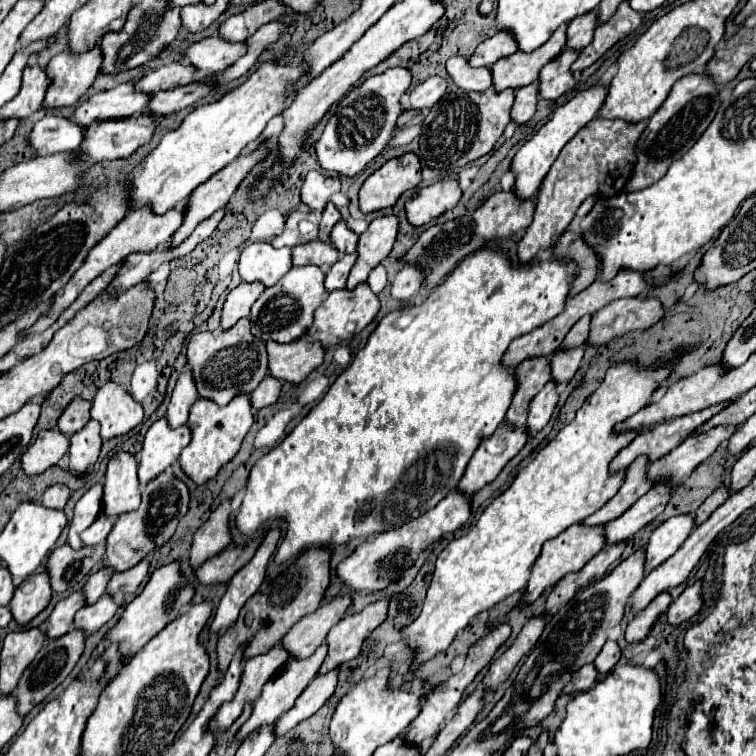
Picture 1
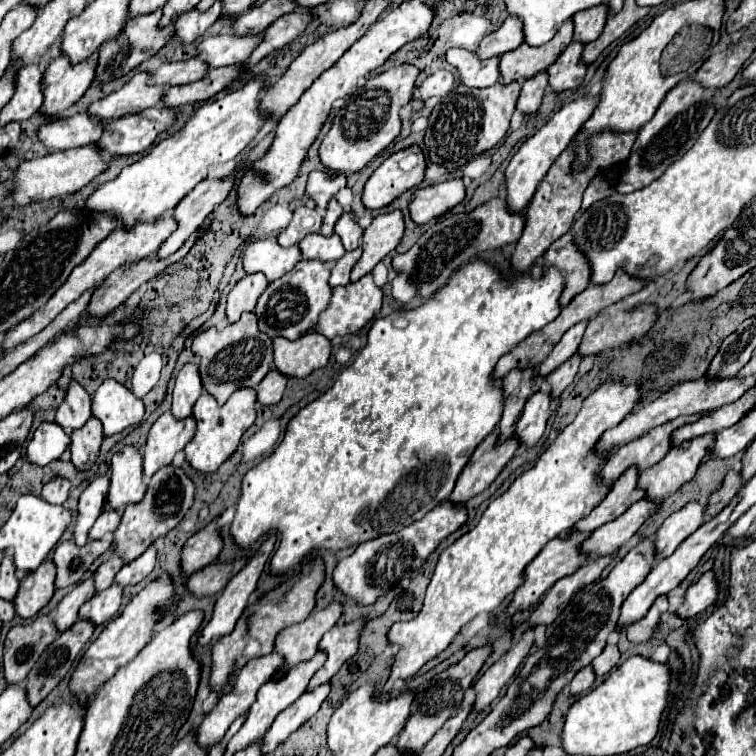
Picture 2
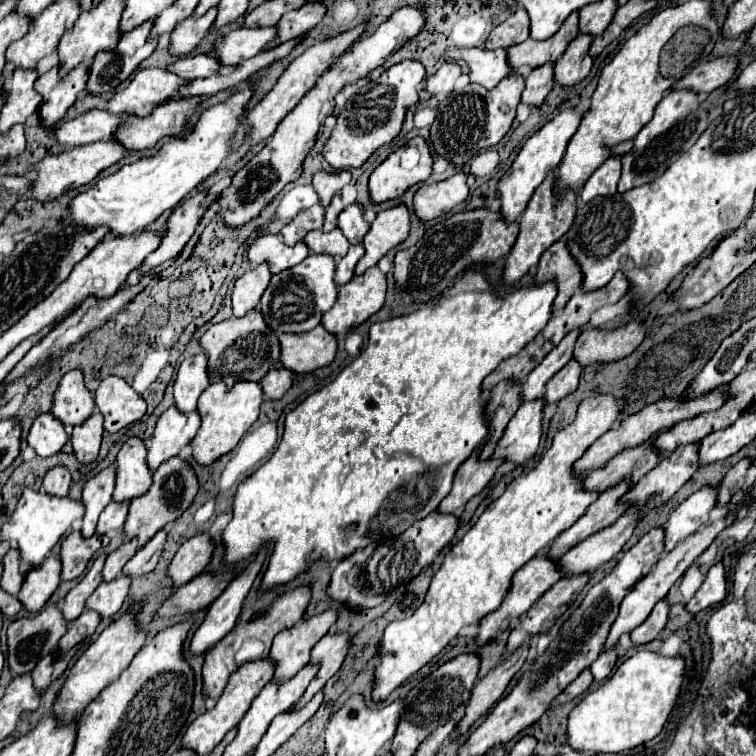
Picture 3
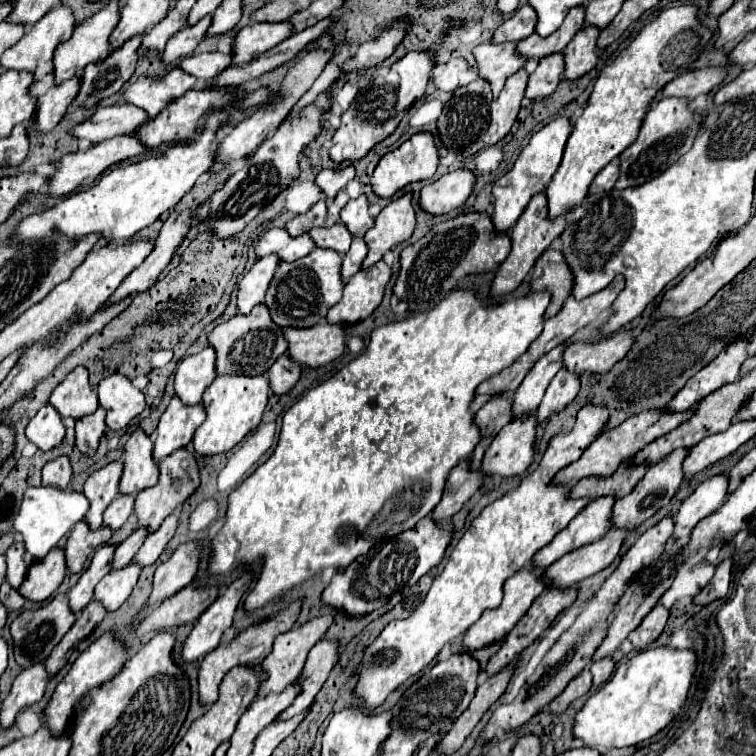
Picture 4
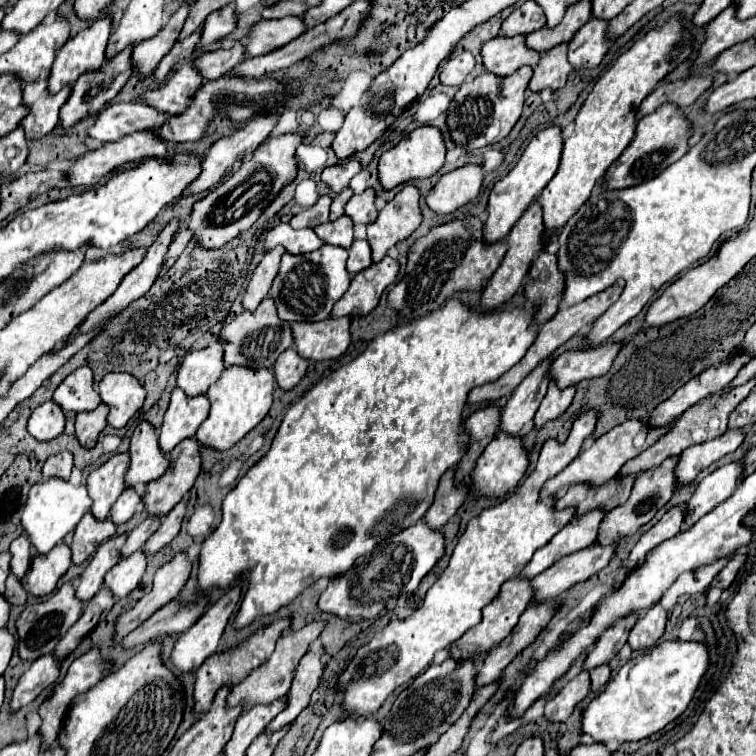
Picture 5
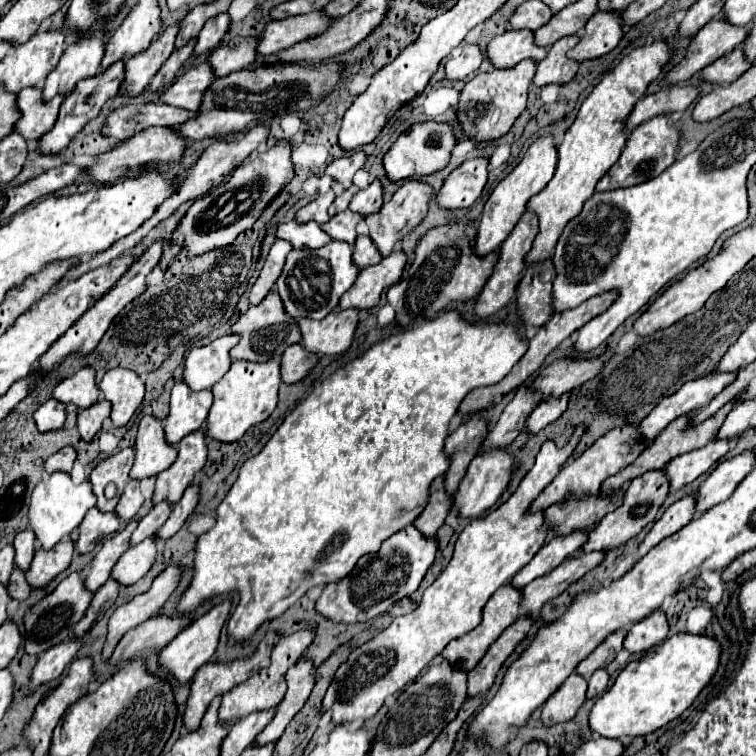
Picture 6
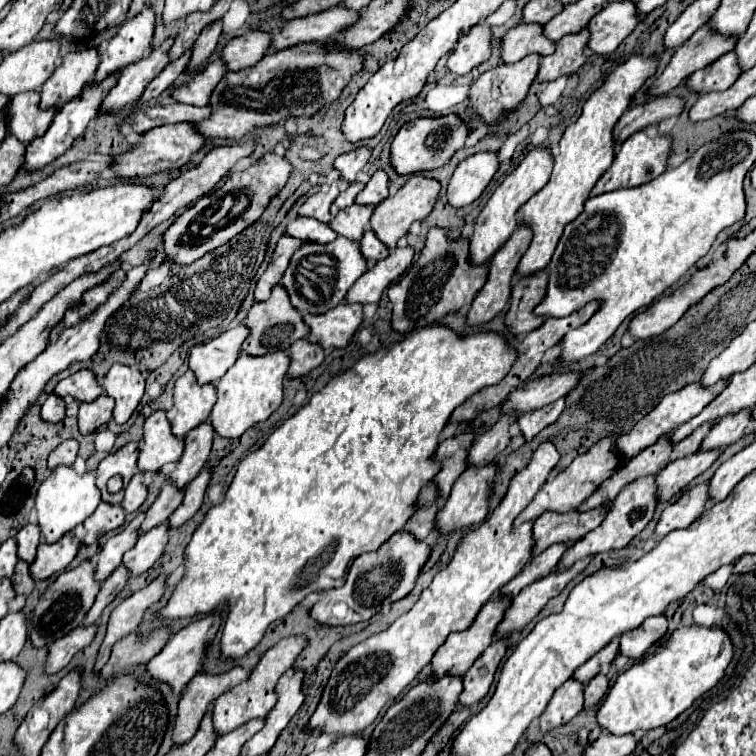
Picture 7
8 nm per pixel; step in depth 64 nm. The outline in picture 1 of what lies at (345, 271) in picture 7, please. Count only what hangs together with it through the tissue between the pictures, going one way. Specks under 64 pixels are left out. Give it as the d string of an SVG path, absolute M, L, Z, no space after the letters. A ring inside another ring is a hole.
M294 266L276 286L266 288L254 302L250 312L252 334L276 342L292 342L304 336L308 326L312 326L314 312L322 306L326 296L328 292L324 290L324 272L320 266Z

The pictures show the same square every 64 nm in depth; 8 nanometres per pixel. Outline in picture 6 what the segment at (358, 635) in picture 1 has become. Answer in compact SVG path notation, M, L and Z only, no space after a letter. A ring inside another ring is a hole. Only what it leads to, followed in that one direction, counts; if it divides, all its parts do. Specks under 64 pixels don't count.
M300 660L286 672L286 686L288 686L286 696L276 706L276 714L274 714L272 722L256 736L252 746L266 746L282 736L288 722L296 716L296 712L300 712L306 698L310 696L310 690L314 686L312 670L314 670L314 666L310 660Z

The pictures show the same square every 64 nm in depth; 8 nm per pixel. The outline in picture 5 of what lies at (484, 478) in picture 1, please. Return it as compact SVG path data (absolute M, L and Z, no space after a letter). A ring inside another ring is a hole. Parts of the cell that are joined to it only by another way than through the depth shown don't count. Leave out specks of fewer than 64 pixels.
M448 470L436 488L436 498L428 512L424 514L424 522L430 530L440 530L462 506L462 502L468 498L468 484L454 486L454 470Z

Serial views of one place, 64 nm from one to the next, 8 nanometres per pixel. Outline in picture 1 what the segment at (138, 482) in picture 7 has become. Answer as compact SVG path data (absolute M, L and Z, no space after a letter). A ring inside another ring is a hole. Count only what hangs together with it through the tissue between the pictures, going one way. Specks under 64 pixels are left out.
M100 514L100 516L96 518L96 522L94 522L88 530L84 530L84 534L80 534L82 542L84 542L86 546L94 546L94 544L102 542L102 540L110 534L114 522L116 522L116 518L108 518L106 514Z

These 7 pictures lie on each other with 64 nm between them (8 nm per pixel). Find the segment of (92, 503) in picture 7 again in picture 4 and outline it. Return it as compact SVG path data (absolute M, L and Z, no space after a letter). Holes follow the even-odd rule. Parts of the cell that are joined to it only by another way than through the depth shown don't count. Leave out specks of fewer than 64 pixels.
M32 486L26 490L20 512L14 518L14 530L22 534L26 552L40 560L60 542L62 536L66 536L74 528L76 522L86 516L88 506L88 498L84 498L82 492L72 490L70 486L64 490L60 490L58 486Z

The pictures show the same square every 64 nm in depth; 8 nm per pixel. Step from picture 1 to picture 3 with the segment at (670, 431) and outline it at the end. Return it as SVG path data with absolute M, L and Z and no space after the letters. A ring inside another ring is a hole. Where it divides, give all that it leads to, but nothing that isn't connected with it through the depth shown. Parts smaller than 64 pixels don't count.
M654 438L644 442L642 446L622 450L616 458L612 458L604 468L590 472L584 478L584 490L586 492L604 492L620 480L628 480L630 488L658 464L658 452L652 448Z

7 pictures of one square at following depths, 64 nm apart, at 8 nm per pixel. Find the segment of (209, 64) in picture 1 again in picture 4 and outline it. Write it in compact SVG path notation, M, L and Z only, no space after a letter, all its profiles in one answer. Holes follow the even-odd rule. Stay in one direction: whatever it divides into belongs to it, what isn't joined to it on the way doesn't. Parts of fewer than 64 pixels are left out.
M254 22L244 26L238 36L234 38L234 64L244 64L264 52L268 52L272 46L278 46L284 42L284 38L290 38L292 22Z

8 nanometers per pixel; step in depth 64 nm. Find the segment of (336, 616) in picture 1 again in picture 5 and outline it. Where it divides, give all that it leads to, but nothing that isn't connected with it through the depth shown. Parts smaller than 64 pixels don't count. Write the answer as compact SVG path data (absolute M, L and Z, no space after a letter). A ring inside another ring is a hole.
M312 622L312 624L306 624L302 630L284 632L284 634L278 638L278 642L276 642L276 650L274 650L274 654L270 656L270 660L268 660L264 666L256 668L244 682L236 684L236 686L230 690L230 694L228 694L228 704L226 704L226 706L230 706L230 708L244 706L244 708L246 708L248 704L250 704L250 706L254 706L254 704L272 704L274 700L284 698L284 696L288 694L288 690L290 690L290 682L292 682L292 672L294 672L294 668L298 666L300 658L308 652L308 646L320 636L322 628L324 628L324 622Z

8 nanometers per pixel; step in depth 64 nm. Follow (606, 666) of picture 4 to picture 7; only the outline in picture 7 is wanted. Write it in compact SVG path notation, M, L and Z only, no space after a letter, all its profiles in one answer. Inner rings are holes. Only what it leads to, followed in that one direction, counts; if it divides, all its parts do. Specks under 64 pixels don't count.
M600 672L584 686L584 708L596 708L608 692L608 678Z

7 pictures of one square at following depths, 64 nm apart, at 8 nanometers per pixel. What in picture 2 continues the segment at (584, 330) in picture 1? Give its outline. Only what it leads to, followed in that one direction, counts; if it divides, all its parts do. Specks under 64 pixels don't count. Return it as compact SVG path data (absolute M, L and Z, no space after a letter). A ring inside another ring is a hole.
M578 322L576 326L572 326L572 328L562 336L562 340L556 344L556 348L550 352L550 356L538 366L536 376L538 376L538 378L544 378L544 376L548 376L552 370L556 370L560 364L564 364L564 362L576 352L576 348L578 348L578 344L580 344L580 340L582 340L584 330L586 330L586 322Z

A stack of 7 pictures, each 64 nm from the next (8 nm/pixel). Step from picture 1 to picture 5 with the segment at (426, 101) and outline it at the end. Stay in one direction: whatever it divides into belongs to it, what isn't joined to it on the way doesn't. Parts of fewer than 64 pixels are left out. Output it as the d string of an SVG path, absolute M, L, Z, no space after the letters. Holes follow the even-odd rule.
M460 52L458 56L452 56L440 70L440 82L448 86L460 86L464 78L474 70L476 58L470 52Z

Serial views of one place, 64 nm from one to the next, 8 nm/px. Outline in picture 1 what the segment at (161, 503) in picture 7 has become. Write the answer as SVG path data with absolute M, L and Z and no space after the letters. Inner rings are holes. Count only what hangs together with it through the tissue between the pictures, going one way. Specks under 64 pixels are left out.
M100 568L98 572L94 572L88 582L84 584L84 590L86 590L86 604L92 604L96 602L104 592L106 592L106 586L112 578L112 570L104 570Z

